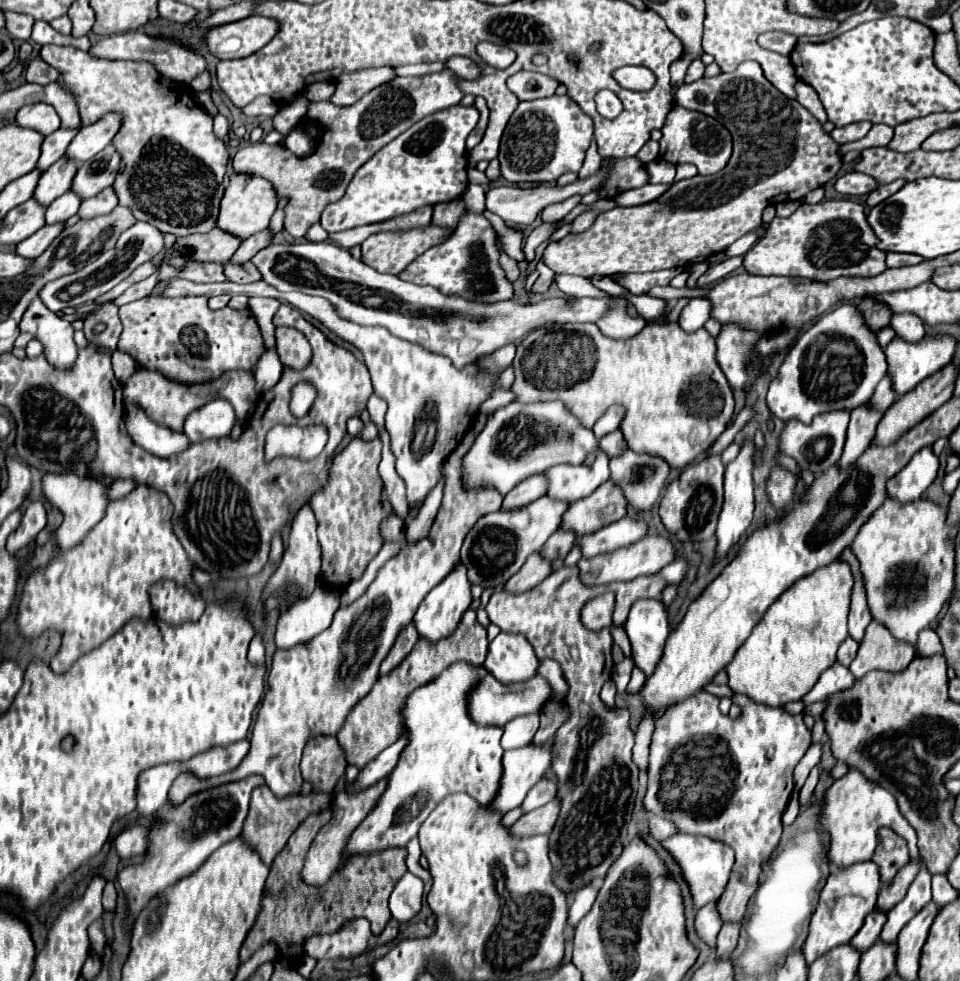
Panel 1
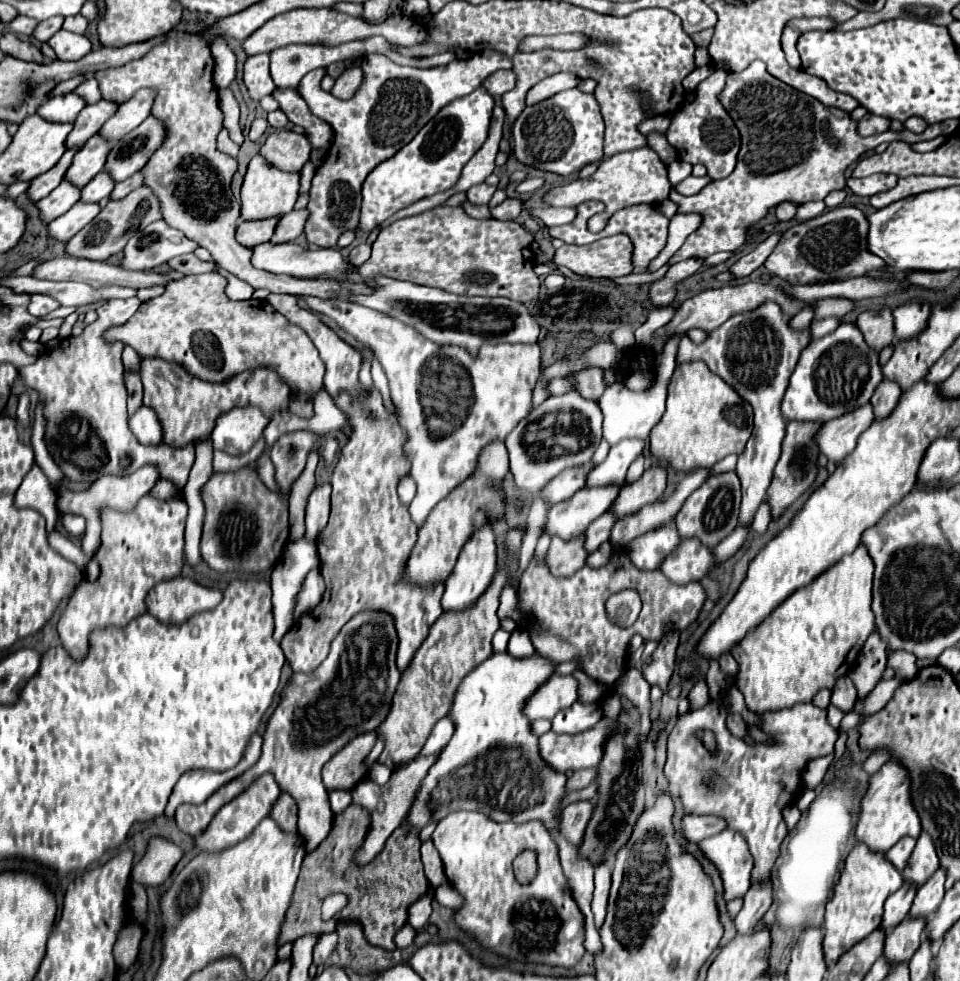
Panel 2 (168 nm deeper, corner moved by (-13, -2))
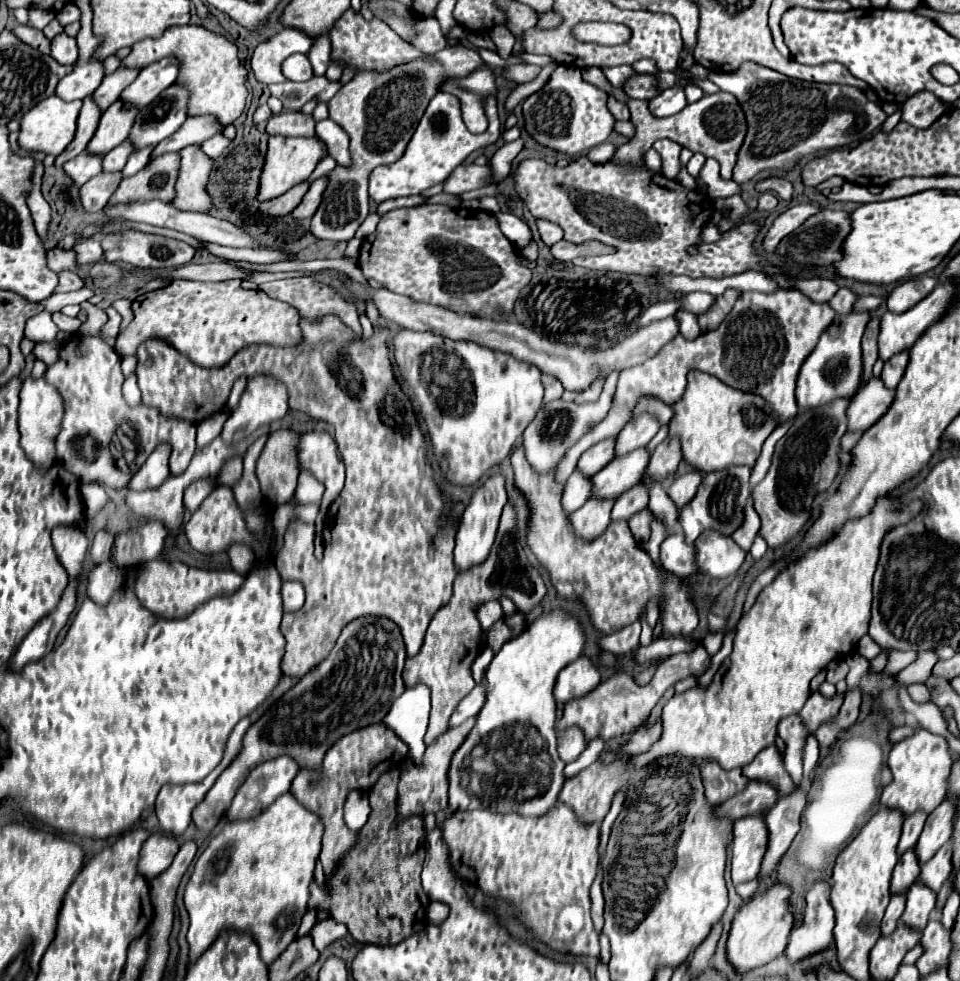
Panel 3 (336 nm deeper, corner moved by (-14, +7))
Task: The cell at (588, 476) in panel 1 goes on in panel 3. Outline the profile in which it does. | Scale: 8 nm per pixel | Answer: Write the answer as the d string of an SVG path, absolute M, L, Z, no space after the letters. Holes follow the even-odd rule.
M643 412L639 416L635 416L617 436L617 446L615 446L615 454L629 454L631 450L643 448L651 442L651 438L659 432L661 424L655 416Z

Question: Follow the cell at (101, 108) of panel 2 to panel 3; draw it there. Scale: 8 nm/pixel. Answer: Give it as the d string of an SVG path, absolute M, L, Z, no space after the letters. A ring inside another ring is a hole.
M117 68L113 74L107 74L101 82L101 86L93 92L95 102L101 106L101 110L107 110L119 96L121 92L137 78L139 68Z

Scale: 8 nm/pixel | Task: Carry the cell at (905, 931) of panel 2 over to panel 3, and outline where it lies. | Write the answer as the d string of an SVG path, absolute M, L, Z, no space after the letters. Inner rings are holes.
M915 880L907 890L907 908L903 912L901 922L907 926L925 928L929 922L929 914L933 912L937 902L937 892L933 892L921 880Z

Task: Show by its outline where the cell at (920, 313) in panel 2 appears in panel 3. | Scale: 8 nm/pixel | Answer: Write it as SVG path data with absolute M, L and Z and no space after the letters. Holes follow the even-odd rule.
M931 276L909 278L893 288L891 296L887 298L887 308L893 314L903 314L909 308L913 308L917 302L921 302L935 286L937 286L937 280Z

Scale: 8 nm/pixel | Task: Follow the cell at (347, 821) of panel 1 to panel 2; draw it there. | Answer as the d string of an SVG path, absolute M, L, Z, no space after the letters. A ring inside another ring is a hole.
M434 755L430 757L422 757L422 759L412 759L410 763L398 767L392 771L392 777L386 785L378 787L376 783L372 783L370 779L362 779L354 789L352 789L352 803L364 807L366 811L370 811L370 829L358 849L358 853L354 855L354 861L358 865L366 865L370 863L370 859L374 859L374 855L378 855L378 851L382 851L384 841L390 837L390 833L400 827L402 819L406 817L406 811L410 809L410 803L414 801L414 791L418 791L418 783L422 781L422 775L426 775L426 771L430 769L430 763L434 763Z

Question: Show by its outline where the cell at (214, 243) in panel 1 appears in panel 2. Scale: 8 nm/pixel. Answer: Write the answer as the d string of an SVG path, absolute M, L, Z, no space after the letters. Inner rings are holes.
M260 219L260 221L254 221L254 223L244 221L244 223L240 223L238 229L236 229L236 241L238 241L242 247L254 249L256 245L270 241L276 223L278 223L278 219L264 219L264 221Z

